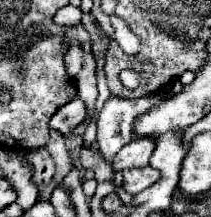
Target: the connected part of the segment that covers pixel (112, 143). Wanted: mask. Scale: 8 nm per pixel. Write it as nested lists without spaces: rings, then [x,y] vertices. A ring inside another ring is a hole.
[[[110,95],[104,103],[96,127],[98,127],[98,145],[102,155],[112,161],[116,151],[120,151],[132,137],[132,123],[138,115],[148,111],[154,103],[162,101],[160,95],[146,95],[142,99],[122,99],[118,95]]]

